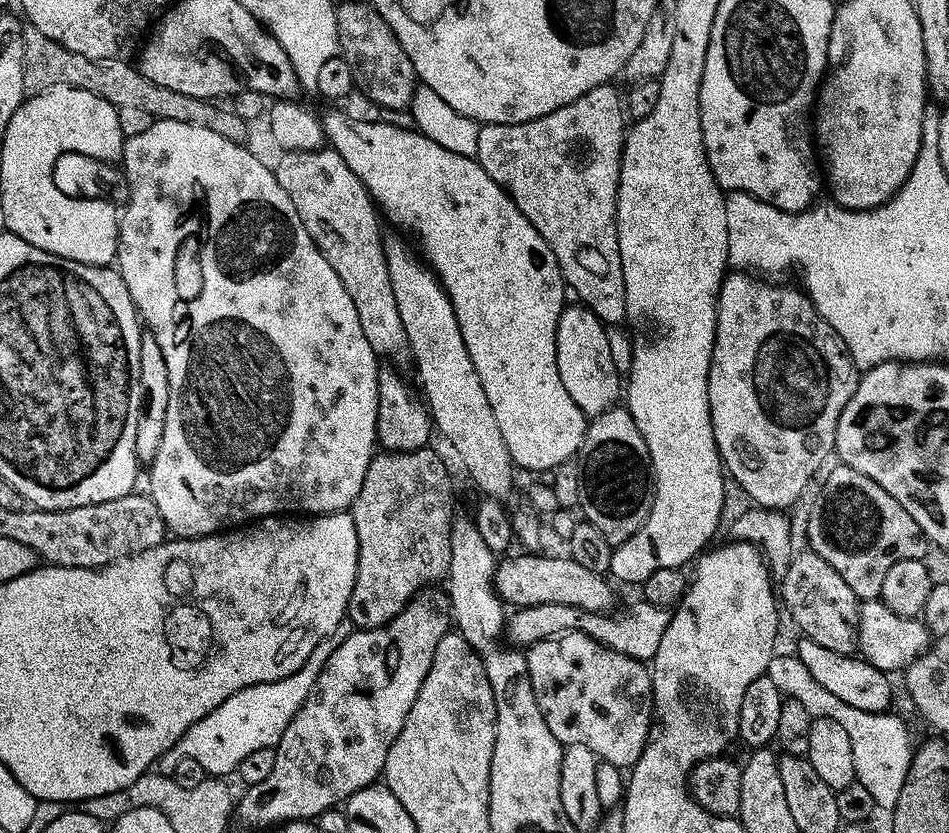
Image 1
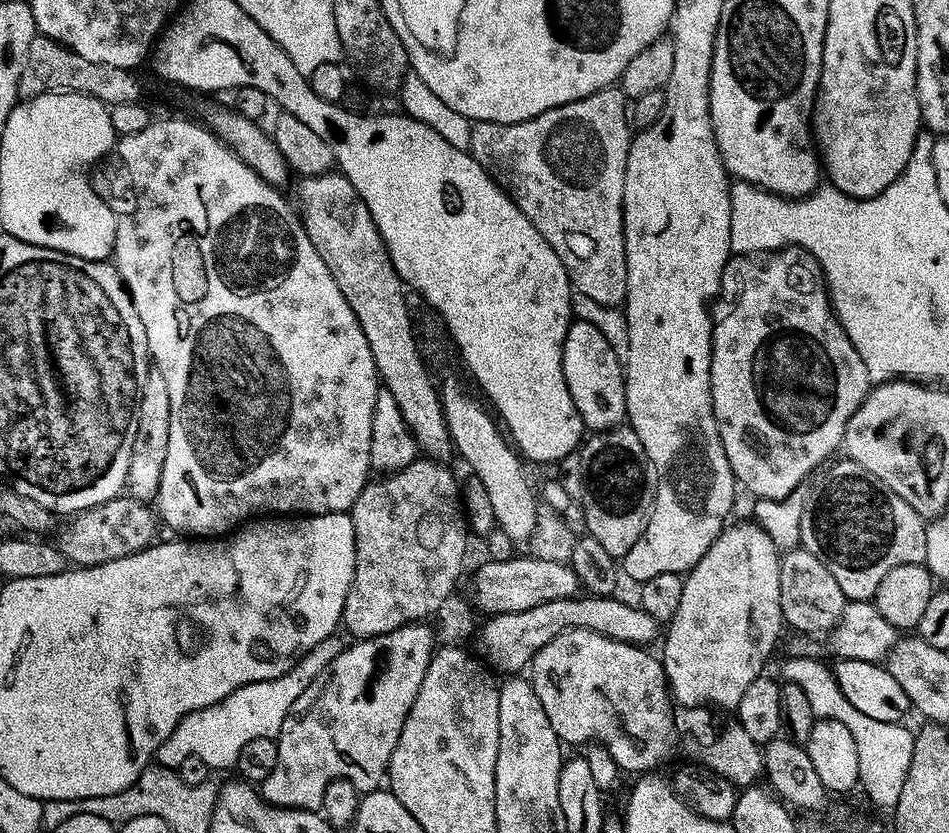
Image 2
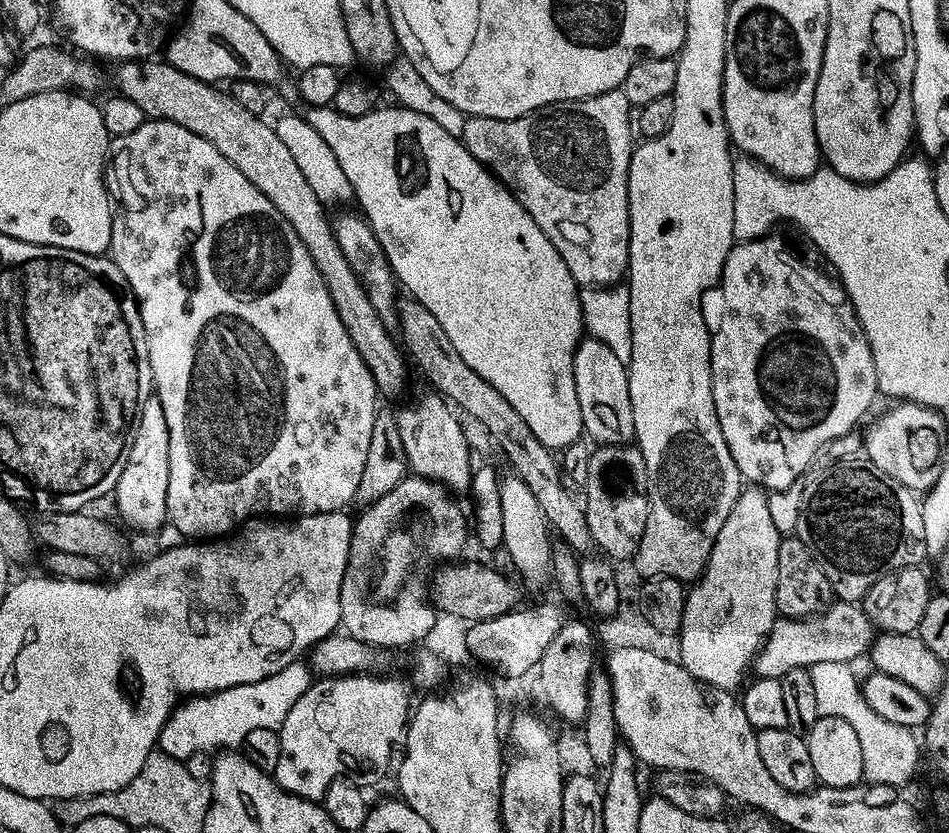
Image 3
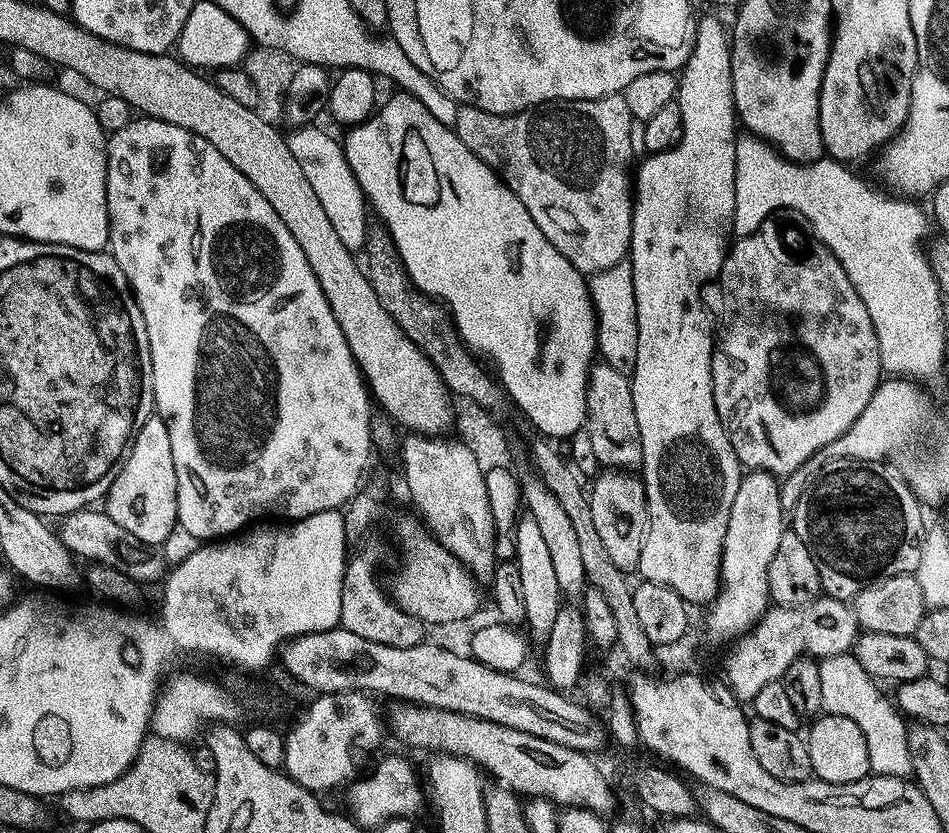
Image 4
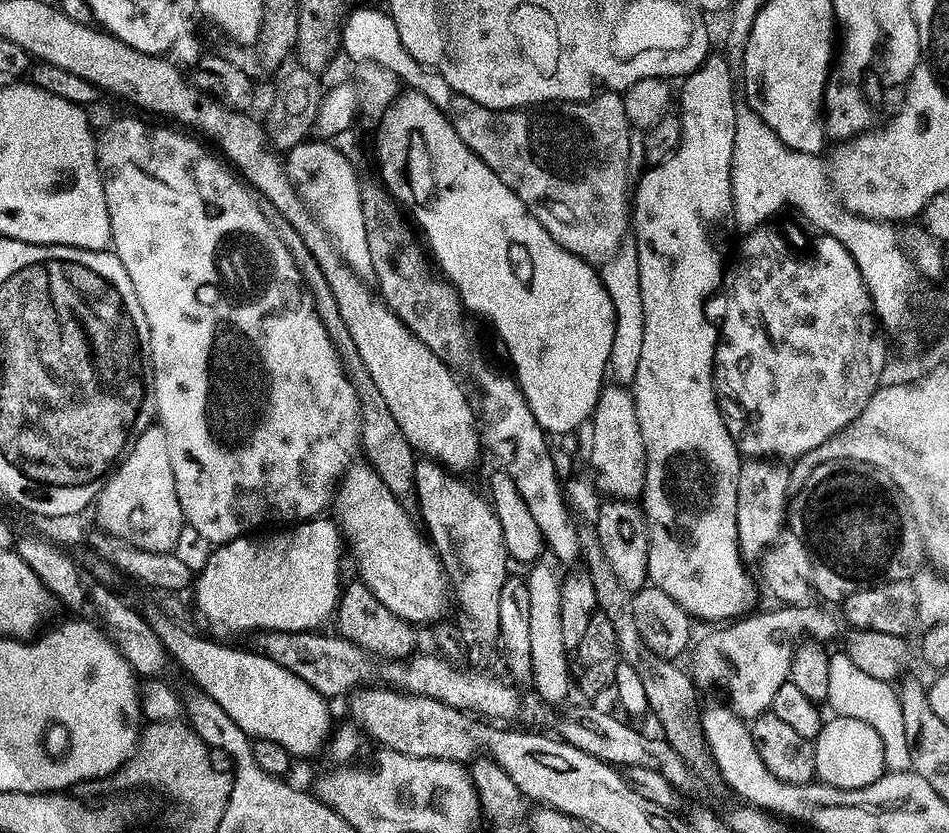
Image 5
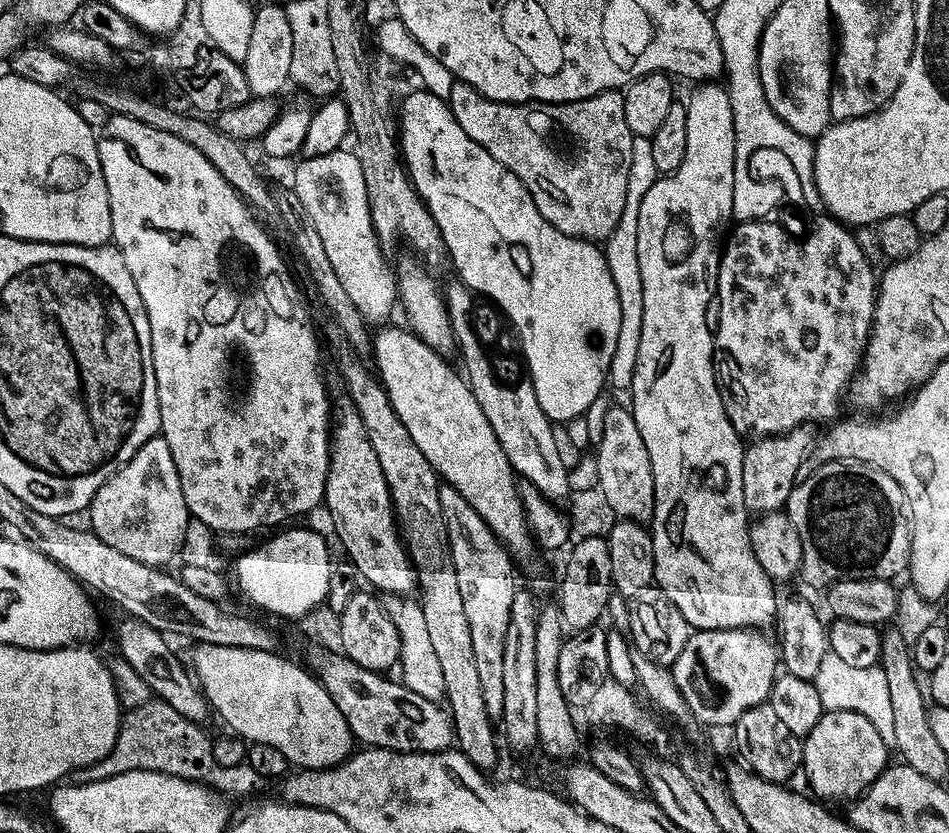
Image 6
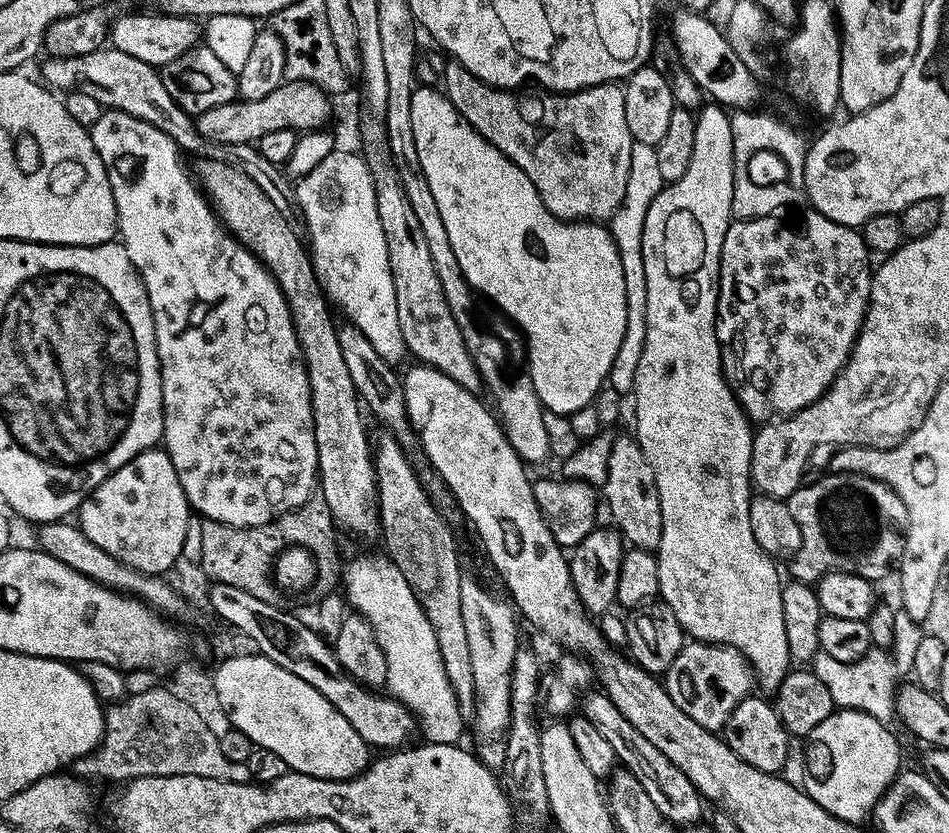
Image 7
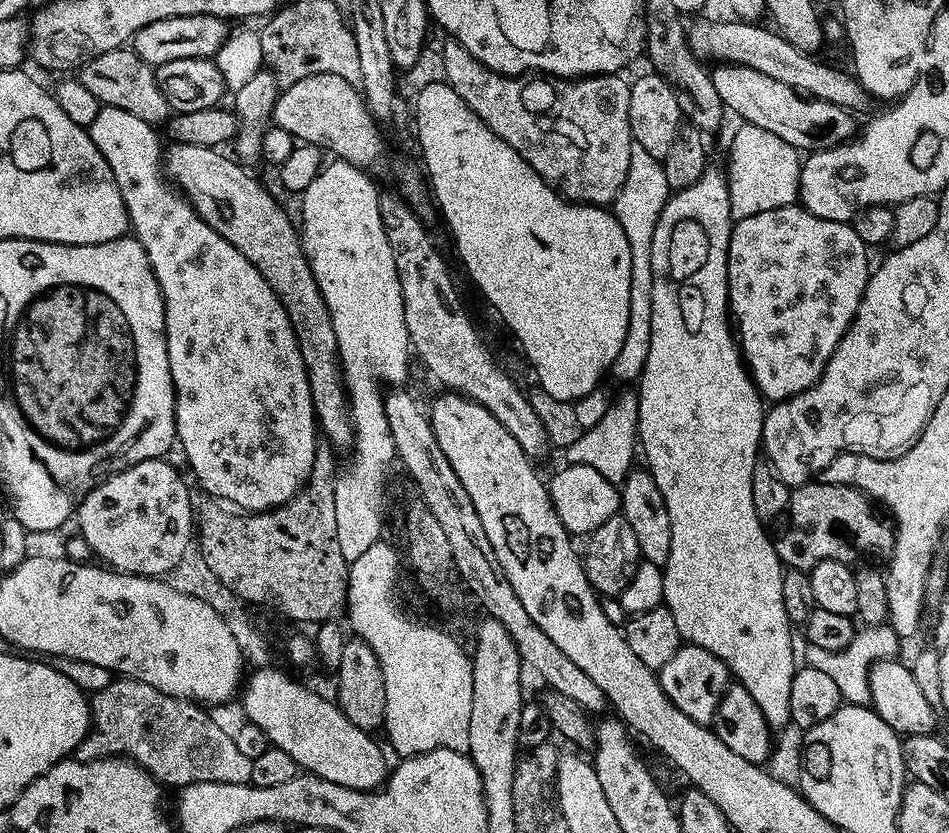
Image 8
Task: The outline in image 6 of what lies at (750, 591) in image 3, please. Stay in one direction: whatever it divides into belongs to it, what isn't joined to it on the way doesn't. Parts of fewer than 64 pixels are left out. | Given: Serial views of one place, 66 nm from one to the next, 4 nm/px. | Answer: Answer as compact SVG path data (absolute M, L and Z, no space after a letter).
M808 426L795 428L779 436L753 439L745 447L742 458L742 498L749 513L779 512L785 507L792 488L798 483L800 467L803 466L808 452L810 456L813 451L814 436L812 440L811 431L813 429Z

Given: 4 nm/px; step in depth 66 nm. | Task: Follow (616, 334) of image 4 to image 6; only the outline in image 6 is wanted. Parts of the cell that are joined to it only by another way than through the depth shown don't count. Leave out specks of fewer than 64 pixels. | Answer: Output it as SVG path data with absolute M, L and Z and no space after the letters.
M637 136L632 142L630 154L630 182L626 182L626 210L611 235L608 236L602 251L610 266L610 278L614 278L614 290L618 290L618 306L622 306L622 327L618 330L618 346L614 358L610 358L607 383L616 388L631 389L634 366L638 366L638 346L642 342L642 274L638 270L638 206L650 186L658 178L654 166L651 139Z

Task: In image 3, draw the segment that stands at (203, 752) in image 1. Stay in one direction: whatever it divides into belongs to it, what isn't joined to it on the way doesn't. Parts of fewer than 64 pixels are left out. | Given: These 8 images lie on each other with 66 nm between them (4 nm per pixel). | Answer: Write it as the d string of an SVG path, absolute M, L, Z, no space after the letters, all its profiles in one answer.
M297 662L258 682L246 682L221 692L181 699L170 714L166 726L162 726L159 751L175 760L187 762L190 754L239 749L250 730L279 730L282 722L286 722L286 714L290 714L294 702L298 702L298 698L302 698L302 694L306 694L313 683L314 676L309 665Z

